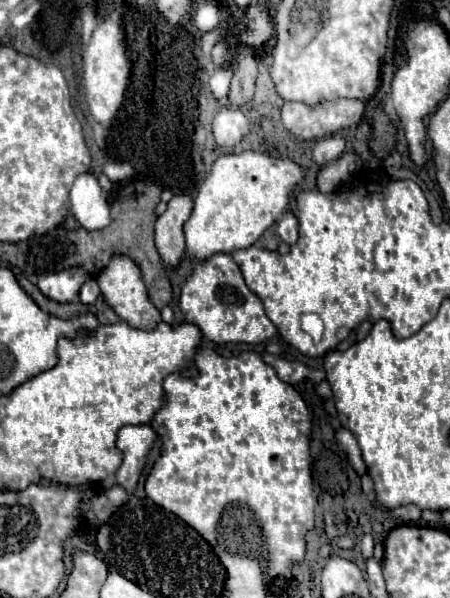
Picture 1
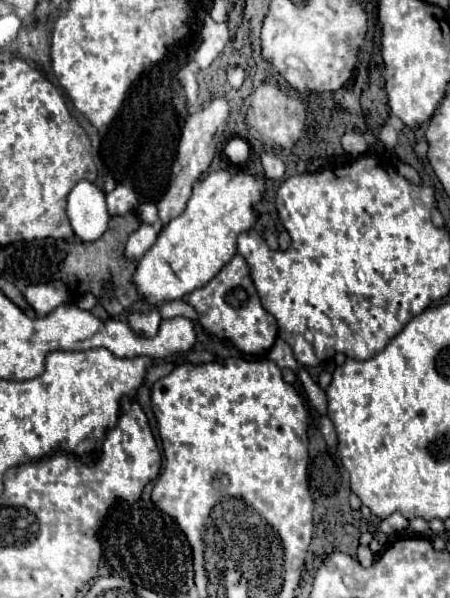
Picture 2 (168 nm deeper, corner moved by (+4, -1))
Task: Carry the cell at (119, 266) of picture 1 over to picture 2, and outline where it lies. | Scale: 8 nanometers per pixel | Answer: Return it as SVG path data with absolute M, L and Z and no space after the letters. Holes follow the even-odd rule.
M157 309L149 311L149 313L133 313L129 315L129 325L131 329L141 335L141 337L155 337L157 329L159 329L159 323L161 323L161 315Z

